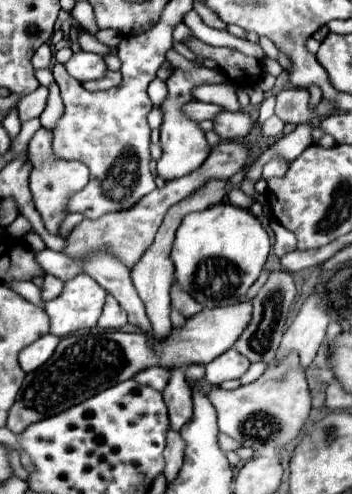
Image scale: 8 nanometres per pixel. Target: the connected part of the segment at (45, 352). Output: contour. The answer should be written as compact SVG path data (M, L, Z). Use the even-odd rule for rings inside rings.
M43 335L37 343L31 343L29 347L25 347L21 353L19 353L19 365L23 371L33 371L37 367L41 367L55 351L55 347L59 345L59 337L55 335Z

